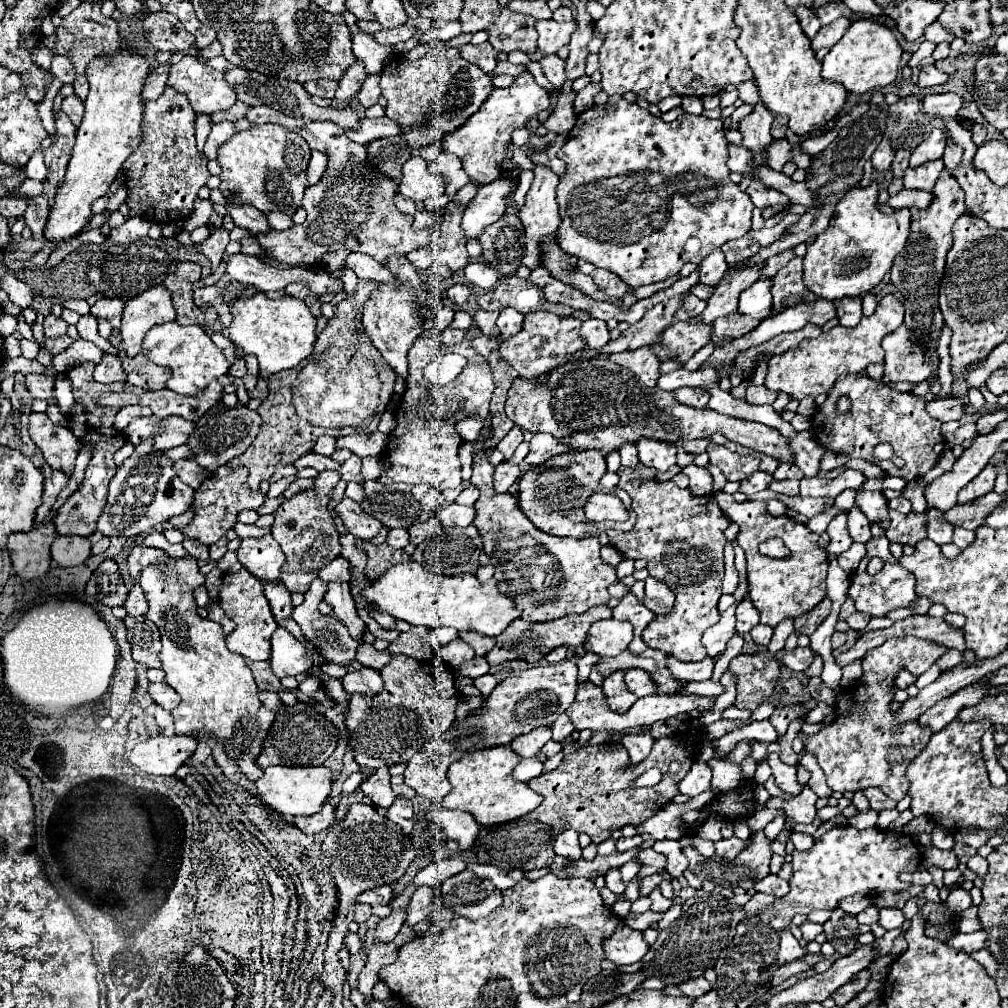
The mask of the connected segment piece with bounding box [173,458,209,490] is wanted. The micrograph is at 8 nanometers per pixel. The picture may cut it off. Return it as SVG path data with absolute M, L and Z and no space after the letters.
M187 458L175 460L173 468L175 468L175 472L179 474L179 478L181 478L185 484L189 484L193 490L197 490L197 488L203 484L203 478L209 476L203 468L199 468L199 464L197 464L195 460L187 460Z

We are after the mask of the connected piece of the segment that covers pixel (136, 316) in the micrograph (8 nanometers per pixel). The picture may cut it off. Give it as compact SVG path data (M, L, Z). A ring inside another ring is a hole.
M165 286L149 288L143 294L129 300L119 328L125 354L129 358L135 358L141 352L141 342L145 332L155 324L171 320L175 320L175 310Z

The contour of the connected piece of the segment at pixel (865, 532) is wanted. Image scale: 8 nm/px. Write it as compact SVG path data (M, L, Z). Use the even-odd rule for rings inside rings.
M851 508L847 514L847 530L853 542L867 542L871 538L869 532L869 520L863 516L863 512L859 512L859 508Z

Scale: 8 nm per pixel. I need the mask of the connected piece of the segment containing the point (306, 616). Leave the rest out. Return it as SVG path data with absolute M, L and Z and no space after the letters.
M315 578L315 580L311 582L311 588L309 588L307 594L305 594L305 602L303 602L301 606L293 608L293 620L301 626L307 642L311 642L311 644L315 646L315 650L317 650L325 660L347 666L351 660L355 660L355 650L357 650L359 642L355 642L355 640L351 638L351 634L347 632L347 626L345 626L343 622L339 622L335 616L325 616L325 614L319 612L317 606L319 606L319 602L323 600L325 592L327 592L327 584L325 584L321 578Z

